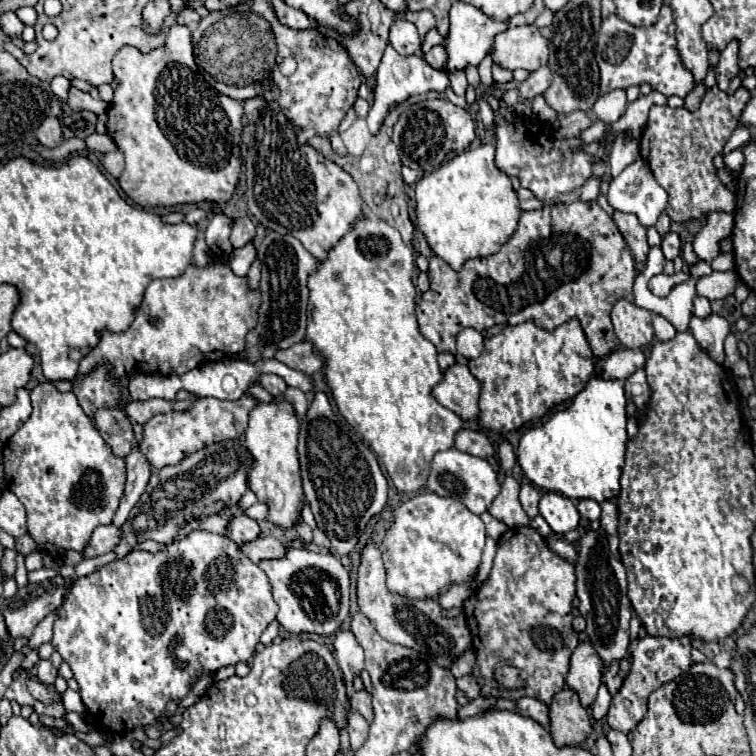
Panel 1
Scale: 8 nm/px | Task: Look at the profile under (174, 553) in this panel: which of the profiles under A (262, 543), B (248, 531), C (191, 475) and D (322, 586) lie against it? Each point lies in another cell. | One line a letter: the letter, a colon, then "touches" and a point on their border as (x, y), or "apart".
A: touches (245, 554)
B: touches (231, 539)
C: touches (126, 555)
D: touches (270, 589)

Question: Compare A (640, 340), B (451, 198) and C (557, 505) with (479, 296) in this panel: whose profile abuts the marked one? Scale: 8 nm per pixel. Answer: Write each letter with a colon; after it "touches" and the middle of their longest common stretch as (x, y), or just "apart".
A: touches (611, 320)
B: touches (479, 256)
C: apart

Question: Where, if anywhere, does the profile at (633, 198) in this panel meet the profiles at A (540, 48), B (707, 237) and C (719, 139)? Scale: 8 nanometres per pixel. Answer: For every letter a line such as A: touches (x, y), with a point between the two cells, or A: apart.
A: apart
B: apart
C: touches (657, 181)

